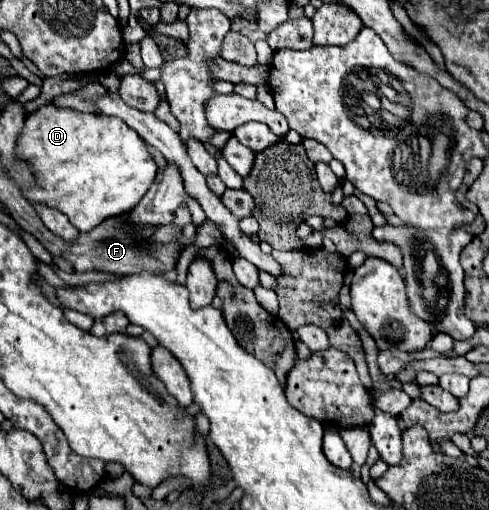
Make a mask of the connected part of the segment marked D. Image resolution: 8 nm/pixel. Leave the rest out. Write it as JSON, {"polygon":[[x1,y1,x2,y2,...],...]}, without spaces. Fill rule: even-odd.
{"polygon":[[45,105,27,117,23,133,17,141,17,155,31,163,39,175,37,187,43,189,39,191,31,187,23,195,29,201,35,199,49,207,57,207,79,231,91,231,109,217,129,213,153,185,159,169,147,151,147,143,123,119,101,113,81,113,77,109,63,109,57,105]]}

